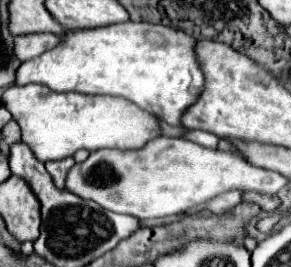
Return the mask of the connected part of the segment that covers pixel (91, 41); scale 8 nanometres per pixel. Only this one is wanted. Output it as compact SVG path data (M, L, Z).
M124 22L110 24L108 28L92 28L92 32L64 32L64 44L60 48L52 48L52 52L44 52L44 56L36 56L36 60L26 60L16 70L16 84L38 82L58 92L82 92L82 94L110 94L122 96L134 104L138 104L146 112L154 112L160 120L170 126L182 126L182 112L196 102L204 88L204 74L196 62L194 46L196 40L182 30L174 30L162 24L150 22Z

